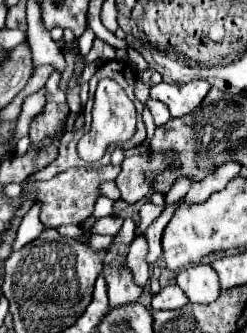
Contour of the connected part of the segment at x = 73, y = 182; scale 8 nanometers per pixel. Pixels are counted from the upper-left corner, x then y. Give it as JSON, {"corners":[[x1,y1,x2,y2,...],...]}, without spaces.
{"corners":[[106,165,100,169,92,167,78,167,78,169,66,169,52,177,50,181,40,181,36,185,28,185,28,191,36,195,36,201,42,203,42,213,40,221,46,227,62,227,62,225,78,225,86,217,94,213,96,199,100,197,100,185,104,181,114,181,116,175,120,173,120,167,116,165]]}

